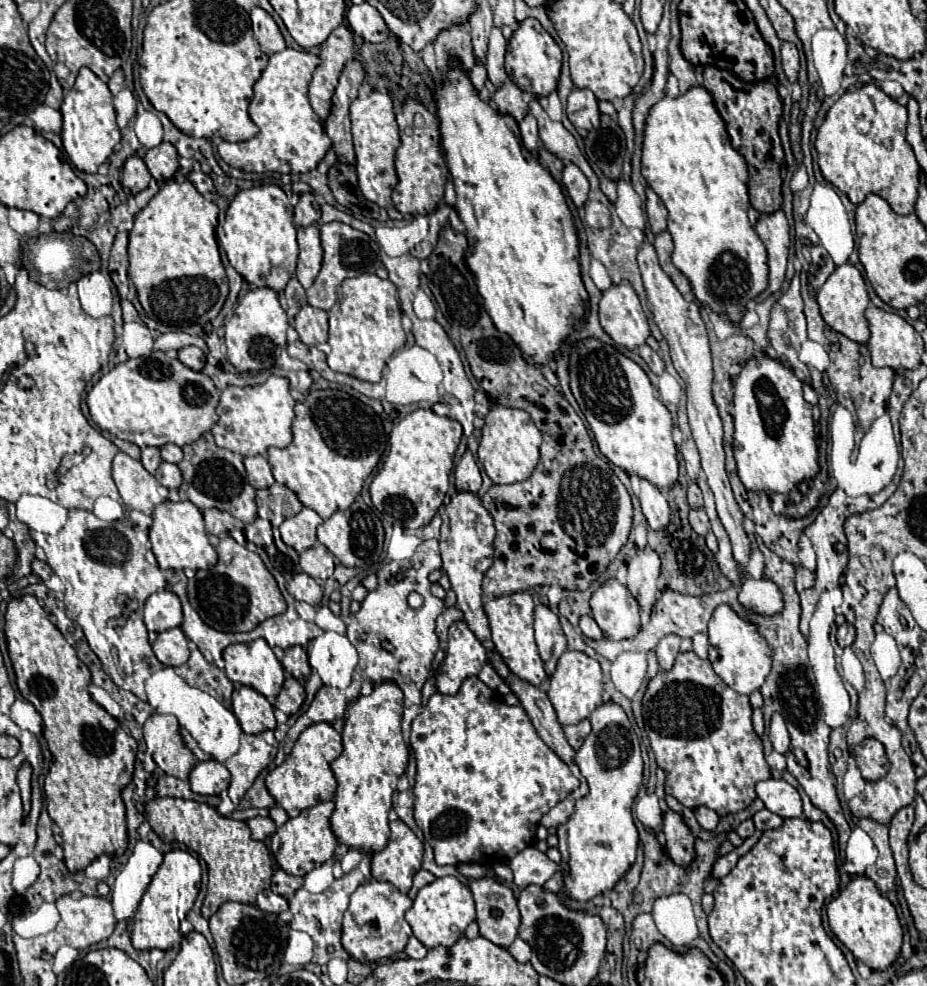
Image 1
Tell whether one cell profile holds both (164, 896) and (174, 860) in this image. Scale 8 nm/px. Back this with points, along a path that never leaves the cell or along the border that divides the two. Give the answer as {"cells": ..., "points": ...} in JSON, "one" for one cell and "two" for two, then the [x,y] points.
{"cells":"one","points":[[168,888]]}

